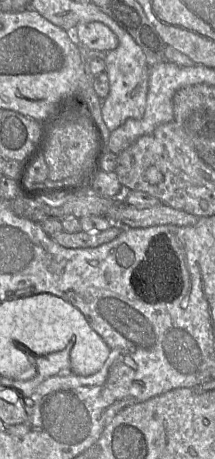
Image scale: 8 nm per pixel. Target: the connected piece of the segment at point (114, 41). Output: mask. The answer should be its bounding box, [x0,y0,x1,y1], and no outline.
[74,22,119,52]

